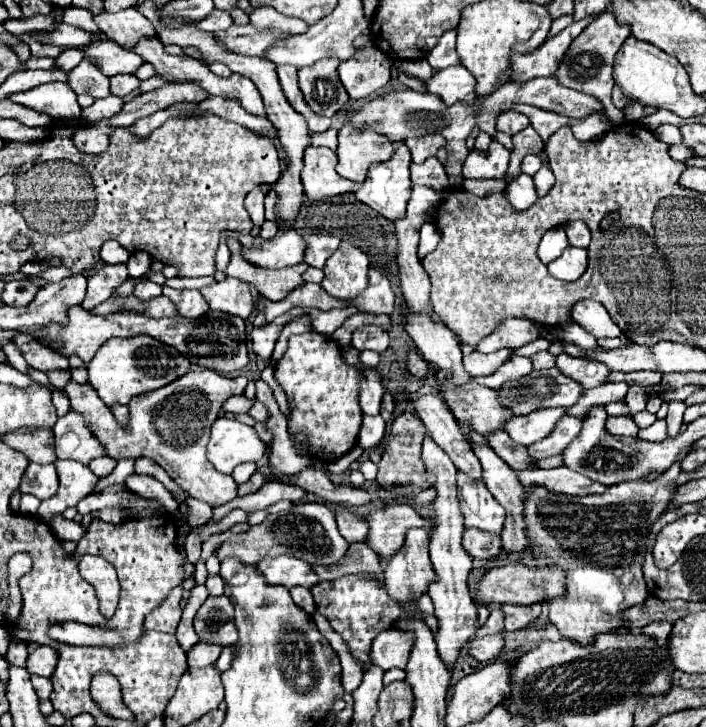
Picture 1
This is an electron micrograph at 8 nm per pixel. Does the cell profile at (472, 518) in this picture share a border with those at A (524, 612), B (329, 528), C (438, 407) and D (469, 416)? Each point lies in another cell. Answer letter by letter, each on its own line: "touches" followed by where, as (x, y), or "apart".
A: apart
B: apart
C: touches (468, 476)
D: apart

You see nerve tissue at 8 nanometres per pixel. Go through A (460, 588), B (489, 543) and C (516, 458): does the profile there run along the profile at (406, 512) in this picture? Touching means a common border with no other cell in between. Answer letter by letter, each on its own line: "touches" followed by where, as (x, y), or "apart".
A: touches (432, 528)
B: apart
C: apart

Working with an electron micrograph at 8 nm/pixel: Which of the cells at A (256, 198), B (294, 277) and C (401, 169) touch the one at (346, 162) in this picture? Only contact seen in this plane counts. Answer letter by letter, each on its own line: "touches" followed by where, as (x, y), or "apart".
A: apart
B: apart
C: touches (375, 163)

